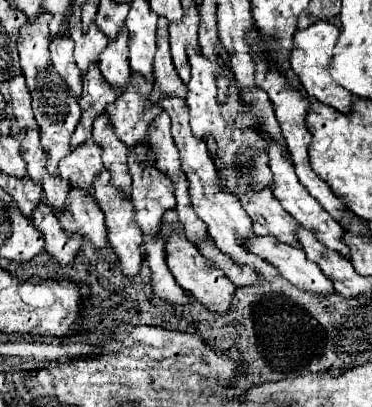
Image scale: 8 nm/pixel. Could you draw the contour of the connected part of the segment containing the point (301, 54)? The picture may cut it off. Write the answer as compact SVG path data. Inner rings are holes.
M317 21L311 27L307 27L305 31L297 31L295 41L293 41L295 47L291 51L291 69L299 77L301 85L309 93L309 97L315 97L321 103L335 107L341 113L351 115L355 97L347 89L343 89L339 83L335 83L329 73L329 65L331 65L331 57L333 57L333 49L335 49L337 39L339 39L339 29L329 21Z

